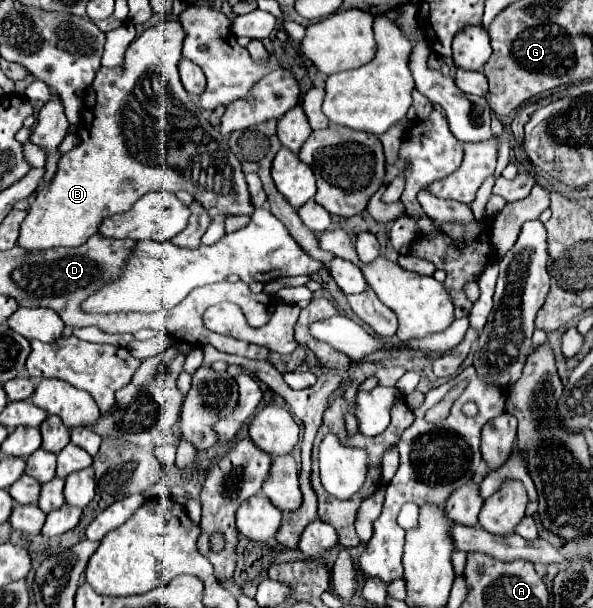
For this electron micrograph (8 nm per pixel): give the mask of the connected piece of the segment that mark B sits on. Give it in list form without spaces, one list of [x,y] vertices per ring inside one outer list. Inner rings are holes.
[[[167,18],[148,28],[130,44],[124,54],[122,66],[102,66],[96,72],[90,92],[86,92],[84,96],[82,124],[78,126],[80,144],[60,158],[58,172],[50,186],[44,186],[32,198],[32,208],[22,222],[16,246],[24,248],[26,252],[48,250],[56,246],[80,246],[98,232],[102,218],[126,212],[138,198],[152,190],[186,190],[206,208],[210,218],[242,214],[250,216],[254,212],[240,160],[234,156],[220,130],[200,114],[196,98],[186,92],[180,82],[178,60],[182,58],[184,36],[186,34],[182,25]],[[126,178],[134,178],[134,186],[122,188],[122,182]]]

